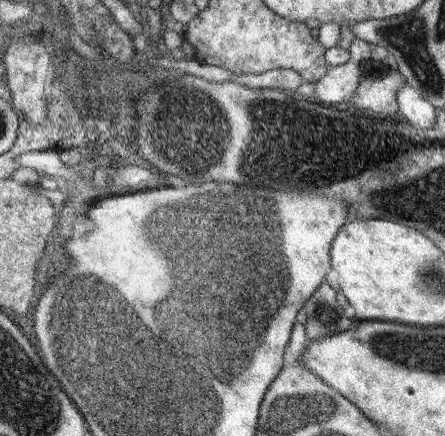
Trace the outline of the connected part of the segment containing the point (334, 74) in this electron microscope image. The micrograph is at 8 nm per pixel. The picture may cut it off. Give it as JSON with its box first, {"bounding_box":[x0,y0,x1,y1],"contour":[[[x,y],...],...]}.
{"bounding_box":[312,37,371,106],"contour":[[[355,37],[350,44],[347,62],[327,69],[325,76],[314,83],[316,89],[312,99],[331,106],[349,105],[351,95],[355,93],[364,72],[364,66],[371,60],[371,49],[370,43]]]}

